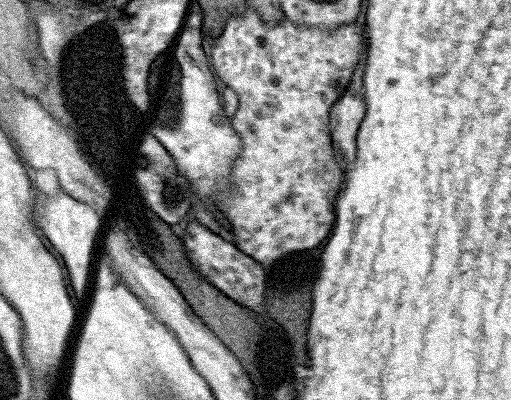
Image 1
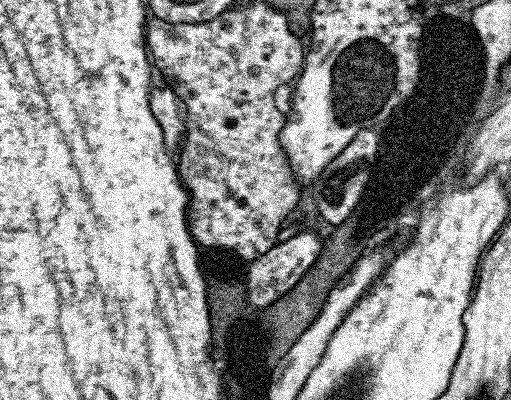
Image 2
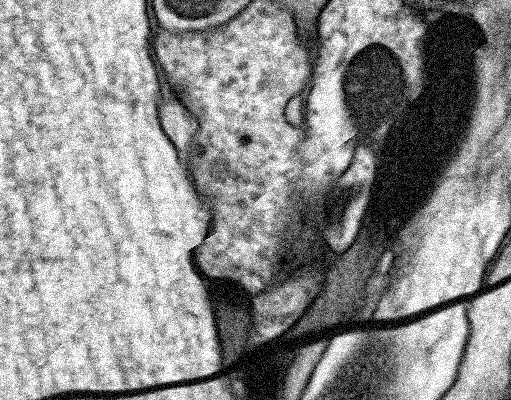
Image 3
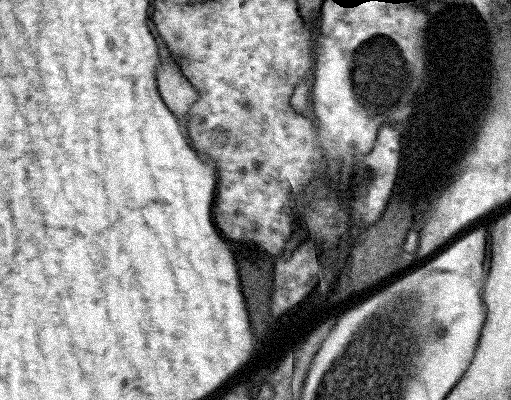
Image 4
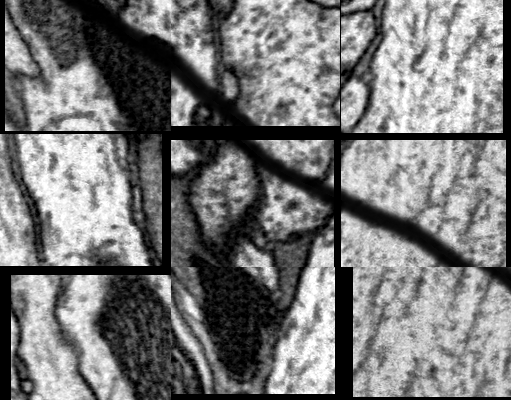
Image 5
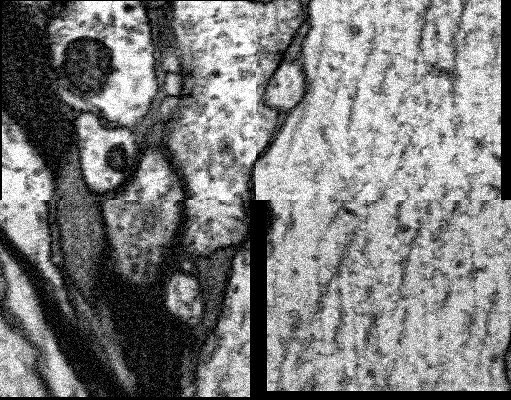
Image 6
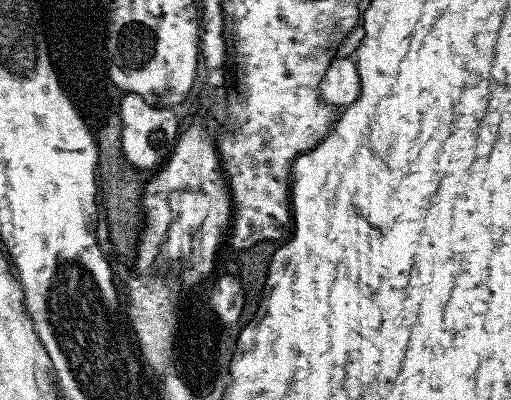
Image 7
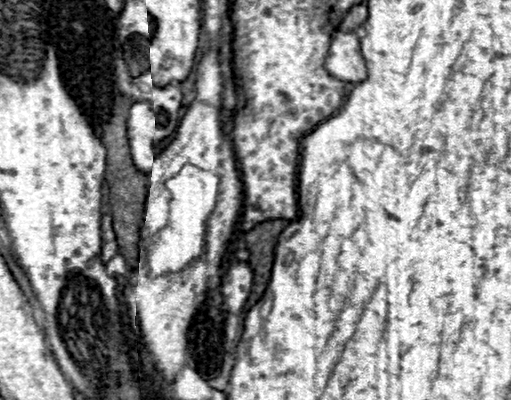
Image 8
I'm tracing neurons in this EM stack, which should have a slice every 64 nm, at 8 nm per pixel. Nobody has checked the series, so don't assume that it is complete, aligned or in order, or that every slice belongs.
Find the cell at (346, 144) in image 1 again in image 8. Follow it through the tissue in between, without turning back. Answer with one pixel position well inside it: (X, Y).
(344, 62)

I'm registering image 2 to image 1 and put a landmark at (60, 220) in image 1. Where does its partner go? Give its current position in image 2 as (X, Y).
(483, 212)

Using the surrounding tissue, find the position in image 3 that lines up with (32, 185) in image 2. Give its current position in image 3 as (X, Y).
(47, 210)

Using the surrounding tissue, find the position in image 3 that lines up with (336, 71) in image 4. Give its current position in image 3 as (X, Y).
(331, 81)

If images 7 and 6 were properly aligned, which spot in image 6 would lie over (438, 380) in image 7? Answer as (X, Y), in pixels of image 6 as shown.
(423, 363)

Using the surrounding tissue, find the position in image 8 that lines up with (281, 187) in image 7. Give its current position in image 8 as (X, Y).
(288, 168)

